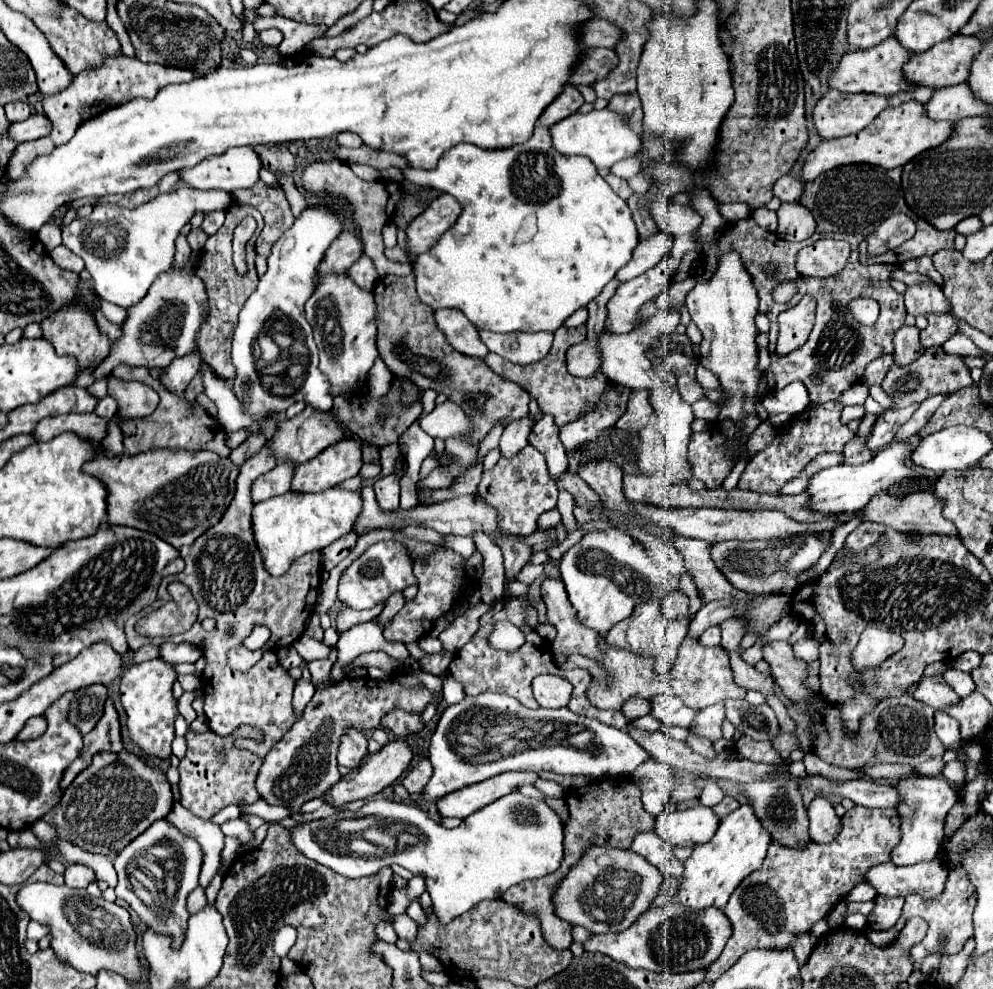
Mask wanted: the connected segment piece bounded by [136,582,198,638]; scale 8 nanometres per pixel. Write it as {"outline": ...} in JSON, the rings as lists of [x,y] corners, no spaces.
{"outline":[[[182,582],[168,584],[170,600],[158,610],[136,622],[136,632],[142,636],[174,636],[186,632],[198,616],[198,606],[192,600],[190,590]]]}

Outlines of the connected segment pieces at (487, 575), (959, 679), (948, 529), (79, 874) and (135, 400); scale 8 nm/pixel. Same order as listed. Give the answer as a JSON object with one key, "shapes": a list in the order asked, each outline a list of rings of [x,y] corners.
{"shapes":[[[[474,532],[472,540],[476,544],[476,548],[480,550],[480,554],[484,556],[484,572],[480,578],[480,592],[482,592],[482,600],[488,604],[494,604],[498,600],[504,598],[504,558],[500,548],[484,534],[484,532]]],[[[948,668],[942,676],[944,676],[944,680],[952,686],[952,690],[954,690],[960,698],[968,696],[968,694],[976,688],[976,686],[974,686],[974,682],[972,682],[972,676],[970,676],[970,674],[966,674],[966,672],[962,672],[962,670]]],[[[878,492],[868,504],[864,510],[856,510],[856,512],[848,512],[848,514],[840,514],[836,516],[834,520],[852,520],[852,518],[862,518],[862,520],[872,520],[872,522],[882,522],[890,528],[896,528],[896,530],[914,530],[914,532],[940,532],[940,534],[952,534],[956,536],[956,528],[946,520],[942,518],[942,504],[940,500],[932,494],[932,492],[914,492],[914,494],[908,494],[908,496],[894,496],[894,494],[888,494],[888,492]]],[[[70,864],[64,872],[64,884],[70,888],[86,888],[94,880],[94,872],[82,864]]],[[[114,376],[108,378],[108,394],[116,398],[120,416],[140,418],[148,416],[158,406],[158,394],[142,382],[122,382]]]]}

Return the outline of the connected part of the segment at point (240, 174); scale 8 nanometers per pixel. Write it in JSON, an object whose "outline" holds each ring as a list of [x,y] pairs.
{"outline":[[[252,146],[232,148],[220,156],[210,156],[200,164],[180,172],[182,180],[198,190],[222,188],[234,192],[240,188],[252,188],[260,180],[262,162]]]}

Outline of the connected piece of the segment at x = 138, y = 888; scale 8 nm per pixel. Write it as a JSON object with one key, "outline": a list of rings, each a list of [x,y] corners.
{"outline":[[[166,818],[156,820],[114,860],[114,868],[118,872],[116,896],[124,898],[148,928],[170,934],[174,938],[174,946],[178,946],[188,920],[186,898],[198,886],[202,858],[204,852],[200,852],[200,844],[196,844],[196,840],[184,836],[178,828],[172,828]]]}

